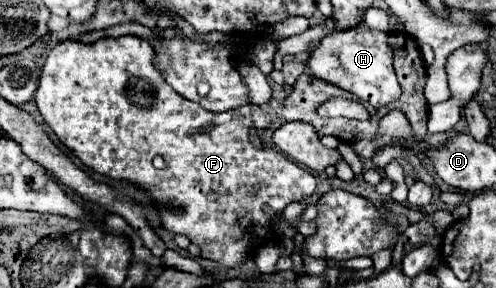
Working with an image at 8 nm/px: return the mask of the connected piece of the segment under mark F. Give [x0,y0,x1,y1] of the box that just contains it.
[36,36,316,266]

